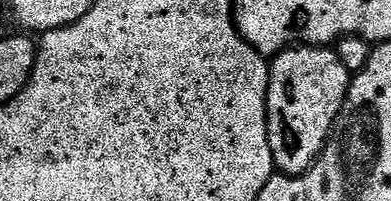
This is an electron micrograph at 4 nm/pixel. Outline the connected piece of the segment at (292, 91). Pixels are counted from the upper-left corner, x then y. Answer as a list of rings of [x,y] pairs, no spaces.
[[[296,45],[292,48],[283,50],[282,53],[276,53],[273,60],[270,62],[271,78],[269,79],[269,91],[267,92],[267,130],[269,131],[269,151],[273,151],[273,163],[276,170],[280,174],[288,177],[296,177],[302,173],[306,173],[307,169],[319,158],[321,152],[327,145],[327,137],[331,133],[331,129],[335,122],[339,119],[339,112],[347,98],[347,92],[351,86],[353,74],[345,69],[345,65],[341,63],[341,59],[335,53],[334,48],[320,47],[318,45]]]

